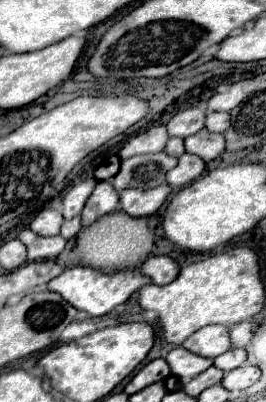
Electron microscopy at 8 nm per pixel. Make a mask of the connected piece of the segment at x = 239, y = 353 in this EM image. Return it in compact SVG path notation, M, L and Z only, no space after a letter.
M233 348L233 350L227 350L225 354L217 356L215 366L221 368L223 372L229 372L229 370L235 370L237 366L245 364L245 358L247 358L247 352L243 348Z

